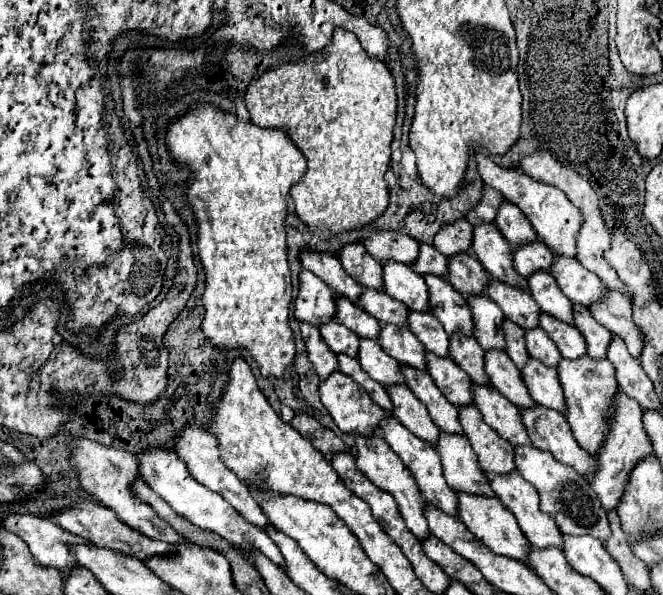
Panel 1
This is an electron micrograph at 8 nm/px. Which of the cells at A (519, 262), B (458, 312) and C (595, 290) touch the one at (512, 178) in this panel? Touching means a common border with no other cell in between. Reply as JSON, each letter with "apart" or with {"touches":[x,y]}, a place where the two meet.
{"A":{"touches":[545,243]},"B":"apart","C":{"touches":[562,254]}}

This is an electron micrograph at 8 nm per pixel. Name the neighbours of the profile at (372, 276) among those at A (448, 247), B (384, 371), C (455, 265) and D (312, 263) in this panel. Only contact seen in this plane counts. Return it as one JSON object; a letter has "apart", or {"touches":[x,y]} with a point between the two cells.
{"A":"apart","B":"apart","C":"apart","D":{"touches":[346,271]}}

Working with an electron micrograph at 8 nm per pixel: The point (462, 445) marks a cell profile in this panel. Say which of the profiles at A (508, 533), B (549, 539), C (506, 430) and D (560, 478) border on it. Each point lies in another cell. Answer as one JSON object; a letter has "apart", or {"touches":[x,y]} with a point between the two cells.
{"A":{"touches":[474,493]},"B":{"touches":[488,484]},"C":"apart","D":"apart"}

